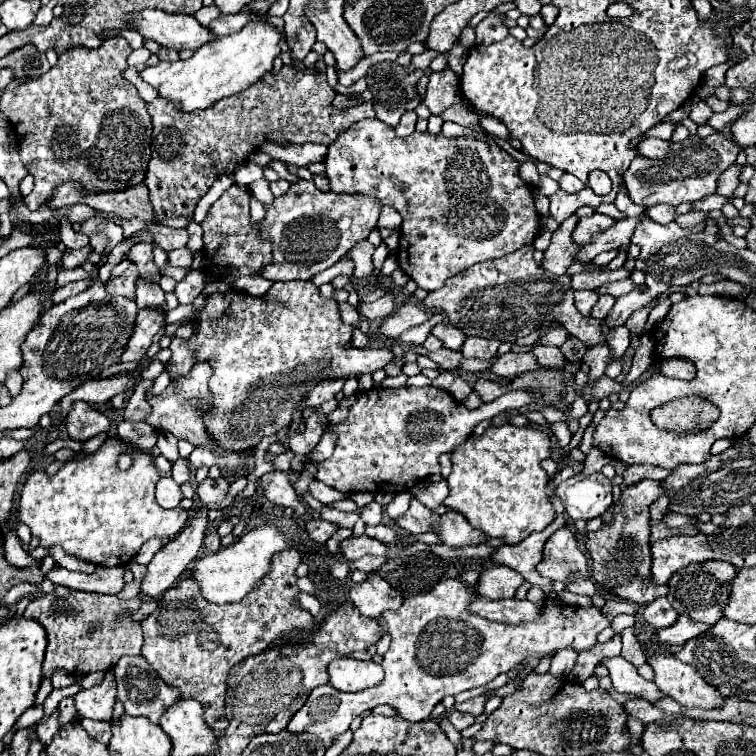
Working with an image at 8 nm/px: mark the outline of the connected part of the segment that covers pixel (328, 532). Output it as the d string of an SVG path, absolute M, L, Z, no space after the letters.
M310 519L306 523L306 529L310 533L310 537L316 541L316 543L326 543L336 531L338 531L338 525L326 521L326 519Z

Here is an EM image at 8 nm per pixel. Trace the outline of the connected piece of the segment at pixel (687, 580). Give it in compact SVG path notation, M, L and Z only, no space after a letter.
M704 561L696 565L688 565L668 581L668 601L678 611L678 615L688 615L706 625L716 625L724 617L724 607L730 599L730 583L736 577L736 567L726 561Z

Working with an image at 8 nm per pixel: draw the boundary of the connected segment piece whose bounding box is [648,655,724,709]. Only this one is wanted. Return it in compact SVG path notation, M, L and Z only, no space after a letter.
M652 655L648 663L656 673L654 683L658 689L676 699L680 705L688 709L712 709L722 705L724 697L720 697L720 693L716 693L692 665L684 665L674 655Z

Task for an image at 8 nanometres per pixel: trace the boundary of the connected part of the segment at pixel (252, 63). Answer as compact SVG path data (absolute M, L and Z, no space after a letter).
M250 21L242 31L226 37L218 37L216 43L200 47L186 61L176 61L176 63L160 61L154 67L146 67L138 75L158 91L158 97L168 99L180 111L192 113L198 109L212 107L216 101L244 91L264 73L272 71L274 57L280 53L278 47L280 39L282 33L274 29L270 23Z

